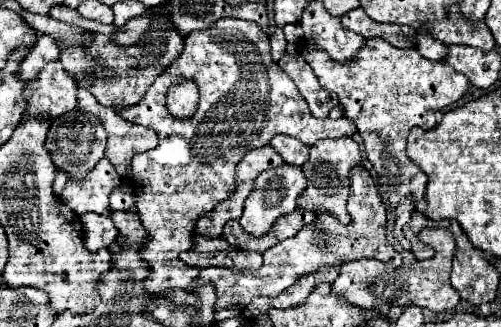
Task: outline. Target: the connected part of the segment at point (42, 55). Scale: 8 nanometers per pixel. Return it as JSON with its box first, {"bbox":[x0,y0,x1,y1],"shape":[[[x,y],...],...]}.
{"bbox":[19,35,59,81],"shape":[[[41,35],[41,43],[37,43],[35,49],[31,49],[31,53],[21,61],[19,77],[23,77],[23,81],[31,81],[47,63],[53,63],[55,59],[59,59],[59,45],[49,35]]]}

